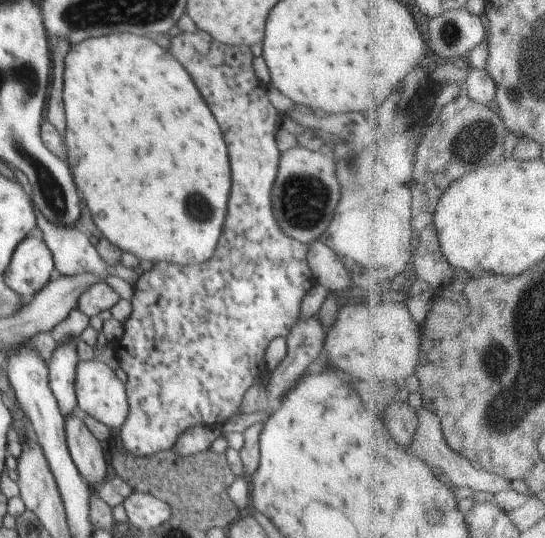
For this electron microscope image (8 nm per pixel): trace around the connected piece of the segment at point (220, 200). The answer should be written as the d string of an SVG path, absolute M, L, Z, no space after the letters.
M125 31L110 33L102 37L90 37L76 45L71 45L68 55L64 58L63 102L66 107L68 165L70 165L73 180L78 185L78 191L82 193L81 199L84 199L92 221L103 237L122 252L132 253L140 260L168 261L168 263L191 266L207 262L212 258L216 243L220 238L232 187L230 158L214 114L206 105L190 74L169 50L163 49L147 36L138 36Z

